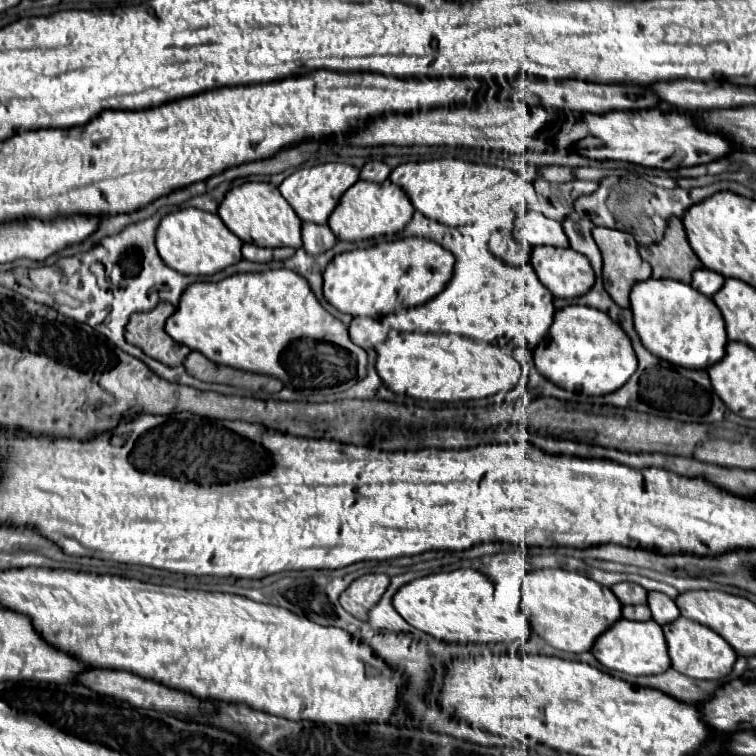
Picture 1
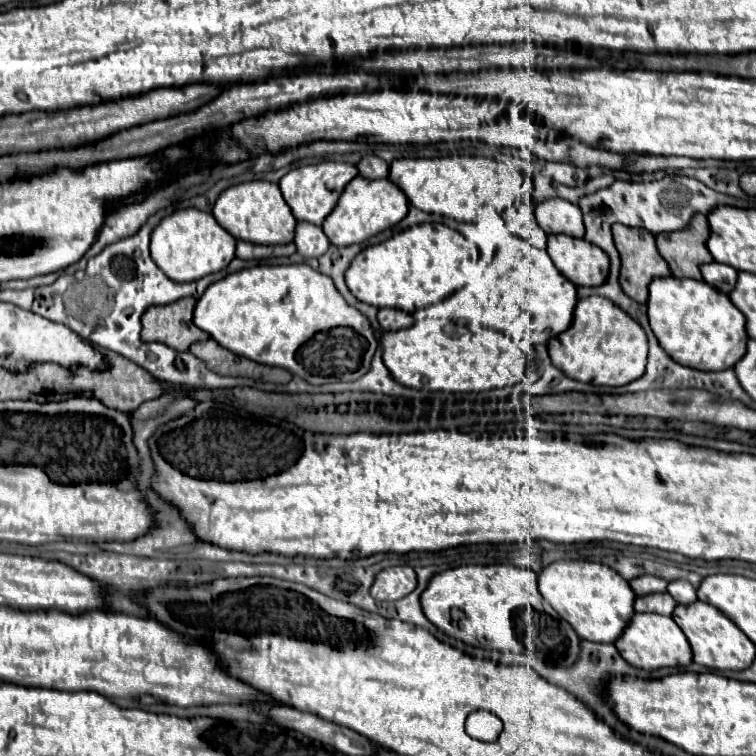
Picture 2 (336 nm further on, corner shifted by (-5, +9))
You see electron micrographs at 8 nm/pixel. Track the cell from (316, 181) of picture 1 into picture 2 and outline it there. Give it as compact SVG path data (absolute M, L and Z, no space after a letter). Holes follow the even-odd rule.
M324 161L318 165L306 165L306 167L298 167L298 169L290 171L288 175L284 175L280 179L278 187L280 187L286 203L290 205L290 209L298 221L322 225L322 221L334 209L338 197L342 195L346 183L352 181L352 177L356 177L356 175L358 175L356 165L338 163L338 161Z

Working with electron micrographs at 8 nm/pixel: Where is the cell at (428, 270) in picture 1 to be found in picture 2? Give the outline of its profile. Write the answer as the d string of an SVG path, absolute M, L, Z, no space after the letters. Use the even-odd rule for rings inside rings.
M422 223L416 227L403 230L393 237L366 247L364 251L360 251L360 255L356 255L356 259L350 263L348 271L346 271L346 283L348 289L352 291L352 295L356 295L356 299L374 305L374 307L396 307L400 311L408 311L414 313L416 309L428 307L432 303L438 303L442 299L446 299L450 293L458 291L460 287L466 285L466 275L468 269L472 269L478 261L480 253L478 247L474 243L470 243L468 239L464 239L464 235L460 235L458 231L440 225L440 223Z

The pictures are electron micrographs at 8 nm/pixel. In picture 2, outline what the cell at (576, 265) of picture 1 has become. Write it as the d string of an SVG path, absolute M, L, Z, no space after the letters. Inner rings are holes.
M550 235L546 251L556 269L574 285L602 285L608 277L608 255L584 239Z

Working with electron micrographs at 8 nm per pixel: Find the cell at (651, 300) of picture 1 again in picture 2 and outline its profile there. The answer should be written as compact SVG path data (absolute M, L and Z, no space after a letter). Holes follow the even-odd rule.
M662 277L650 283L648 297L650 327L664 351L686 367L700 371L722 371L734 367L746 353L744 315L734 307L728 295L716 291L704 281Z

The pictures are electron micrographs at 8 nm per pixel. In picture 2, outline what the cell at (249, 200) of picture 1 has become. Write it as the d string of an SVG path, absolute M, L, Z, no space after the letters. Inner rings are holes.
M270 181L240 183L222 191L212 209L212 215L238 241L248 241L248 243L258 243L258 245L282 245L282 243L294 241L296 219L288 203L284 201L278 185Z

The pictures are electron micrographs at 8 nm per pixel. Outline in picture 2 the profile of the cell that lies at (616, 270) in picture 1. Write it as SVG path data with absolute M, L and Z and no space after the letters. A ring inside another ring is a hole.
M616 223L616 225L612 225L612 235L614 235L616 249L620 253L620 259L622 259L622 267L620 267L620 285L622 285L622 291L630 299L634 299L638 303L646 303L650 281L654 277L668 277L670 275L668 263L660 257L658 249L656 249L656 241L654 241L654 237L652 237L650 231Z

